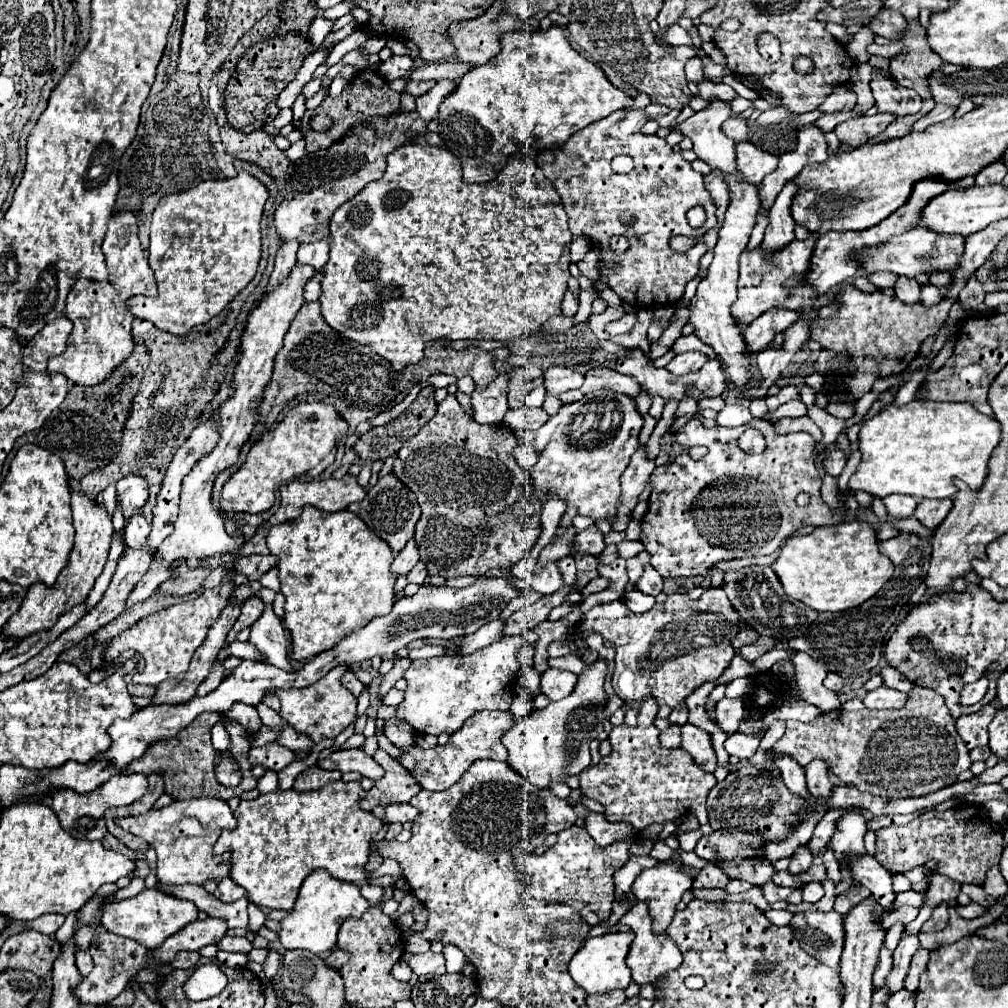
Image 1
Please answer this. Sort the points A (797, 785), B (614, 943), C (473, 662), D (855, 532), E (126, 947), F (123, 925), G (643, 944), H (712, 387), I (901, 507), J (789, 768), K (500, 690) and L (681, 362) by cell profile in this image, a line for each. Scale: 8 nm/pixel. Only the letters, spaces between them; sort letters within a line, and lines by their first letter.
A J
B
C K
D
E
F
G
H
I
L

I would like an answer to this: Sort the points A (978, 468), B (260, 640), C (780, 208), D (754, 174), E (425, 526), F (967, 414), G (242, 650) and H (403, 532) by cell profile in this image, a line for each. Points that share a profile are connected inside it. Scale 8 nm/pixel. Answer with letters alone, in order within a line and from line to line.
A F
B
C
D
E
G
H

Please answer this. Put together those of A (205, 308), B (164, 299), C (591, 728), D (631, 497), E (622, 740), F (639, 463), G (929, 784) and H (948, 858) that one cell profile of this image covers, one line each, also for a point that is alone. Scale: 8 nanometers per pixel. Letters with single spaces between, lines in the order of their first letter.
A B
C
D F
E
G
H

